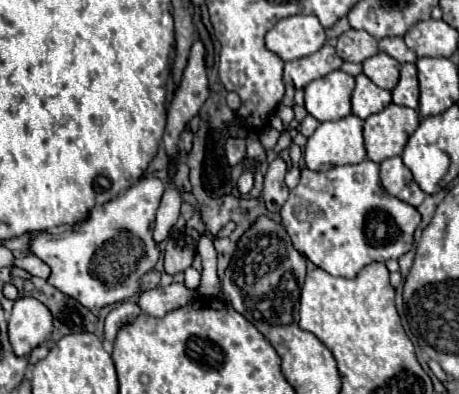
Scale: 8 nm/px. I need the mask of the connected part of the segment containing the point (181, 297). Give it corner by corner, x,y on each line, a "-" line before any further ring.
171,283
167,287
157,287
151,291
143,291
139,295
137,305
151,317
165,317
175,307
187,305
195,299
195,291
187,289
183,283

